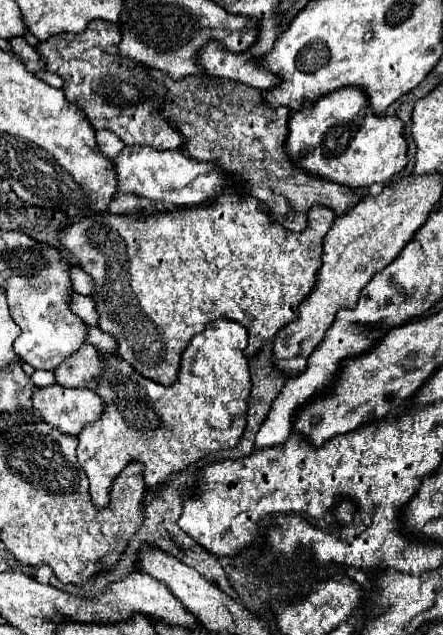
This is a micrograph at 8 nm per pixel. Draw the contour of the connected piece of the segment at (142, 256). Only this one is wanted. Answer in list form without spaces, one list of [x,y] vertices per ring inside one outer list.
[[[219,197],[213,203],[203,203],[199,209],[183,209],[183,211],[173,211],[173,213],[163,213],[163,215],[151,215],[145,217],[141,213],[137,215],[111,215],[105,213],[95,221],[91,219],[83,219],[73,223],[71,227],[67,227],[65,231],[59,233],[61,243],[65,245],[65,249],[71,253],[71,257],[75,259],[75,263],[87,271],[93,279],[95,279],[95,295],[93,301],[97,305],[99,311],[99,327],[101,331],[107,331],[111,335],[117,337],[119,341],[119,355],[131,363],[133,369],[137,369],[137,373],[143,373],[147,379],[161,383],[161,385],[169,385],[171,381],[175,381],[177,373],[179,373],[179,353],[183,353],[183,347],[187,347],[187,341],[191,341],[191,337],[195,333],[201,333],[207,323],[215,321],[215,319],[231,319],[241,323],[243,327],[247,327],[249,331],[249,344],[244,350],[248,359],[254,357],[261,351],[261,347],[267,341],[273,341],[275,335],[279,333],[279,329],[283,325],[289,325],[291,321],[295,321],[295,317],[299,317],[299,305],[305,301],[307,293],[311,293],[311,289],[315,287],[315,275],[319,271],[321,261],[321,247],[323,247],[323,239],[327,235],[327,231],[331,229],[333,221],[337,219],[337,215],[321,205],[315,205],[309,211],[309,227],[303,233],[293,233],[287,231],[281,223],[275,221],[275,217],[271,215],[267,206],[255,197]]]

